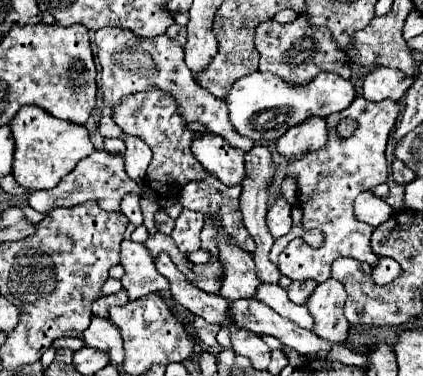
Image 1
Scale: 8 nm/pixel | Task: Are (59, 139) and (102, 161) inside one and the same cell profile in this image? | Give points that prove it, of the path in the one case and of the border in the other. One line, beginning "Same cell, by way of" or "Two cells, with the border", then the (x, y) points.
Two cells, with the border (30, 192), (55, 188), (67, 174), (70, 174), (75, 169), (75, 166), (83, 158), (96, 151)

